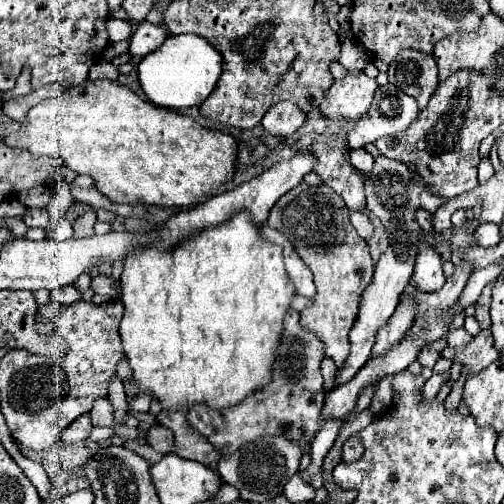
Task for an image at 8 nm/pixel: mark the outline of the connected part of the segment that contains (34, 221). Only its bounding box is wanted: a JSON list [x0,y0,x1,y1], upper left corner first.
[22,209,50,229]

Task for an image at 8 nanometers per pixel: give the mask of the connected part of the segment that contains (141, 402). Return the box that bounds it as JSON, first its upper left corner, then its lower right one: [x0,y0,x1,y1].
[128,393,152,413]

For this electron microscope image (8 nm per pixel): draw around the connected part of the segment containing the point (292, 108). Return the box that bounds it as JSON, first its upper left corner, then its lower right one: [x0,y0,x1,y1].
[262,101,306,137]

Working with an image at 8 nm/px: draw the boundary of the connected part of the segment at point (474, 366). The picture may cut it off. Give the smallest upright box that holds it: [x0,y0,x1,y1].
[440,329,500,377]

